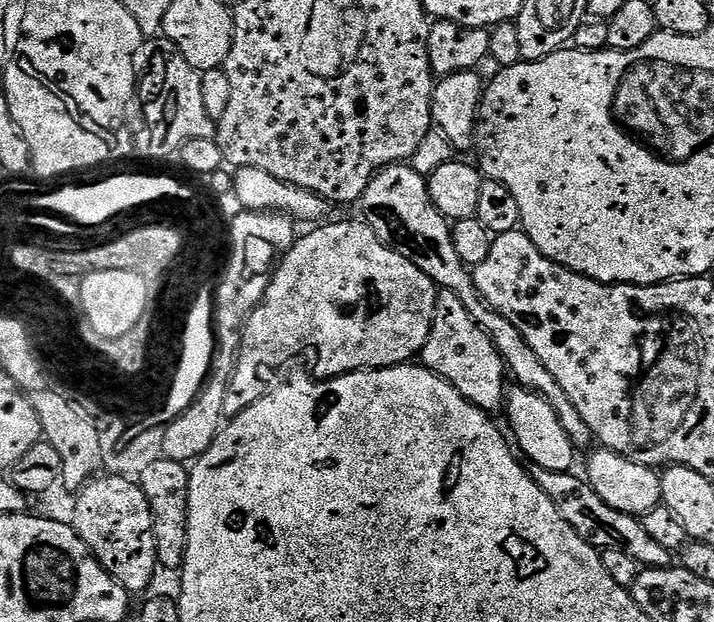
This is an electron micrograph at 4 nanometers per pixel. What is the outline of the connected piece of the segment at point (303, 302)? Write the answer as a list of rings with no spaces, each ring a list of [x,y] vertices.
[[[344,220],[341,224],[328,223],[324,222],[313,227],[316,229],[313,232],[306,233],[305,236],[303,233],[296,243],[284,253],[273,271],[272,281],[268,284],[266,294],[260,300],[258,307],[244,321],[244,333],[240,336],[240,353],[226,390],[225,417],[237,416],[242,414],[242,410],[254,406],[254,402],[258,402],[258,398],[262,398],[270,391],[268,371],[271,368],[280,368],[283,364],[290,363],[295,356],[300,356],[303,352],[313,352],[316,355],[316,369],[314,369],[314,372],[319,379],[332,380],[335,376],[341,376],[347,372],[367,372],[369,368],[392,368],[395,364],[407,364],[415,361],[419,357],[420,351],[426,346],[426,338],[430,334],[432,319],[436,313],[436,294],[438,291],[436,283],[426,274],[422,274],[422,270],[418,270],[418,266],[414,266],[414,262],[402,258],[402,254],[398,254],[388,244],[379,240],[374,234],[374,230],[369,228],[367,224],[363,222],[355,224],[352,220]]]

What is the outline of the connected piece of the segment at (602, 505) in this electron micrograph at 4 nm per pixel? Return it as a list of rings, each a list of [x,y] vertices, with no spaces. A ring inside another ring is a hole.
[[[528,464],[527,470],[534,478],[534,482],[538,482],[538,486],[542,486],[542,490],[546,490],[550,502],[554,502],[554,506],[558,506],[558,514],[562,514],[562,518],[566,518],[566,522],[570,522],[570,526],[574,526],[576,533],[593,548],[622,550],[646,568],[673,567],[673,552],[666,550],[666,546],[661,546],[655,538],[650,538],[650,534],[646,534],[643,519],[630,514],[622,514],[618,510],[606,506],[606,502],[602,502],[602,498],[598,498],[598,494],[587,479],[580,477],[579,480],[575,471],[542,470],[542,466],[537,464]]]

